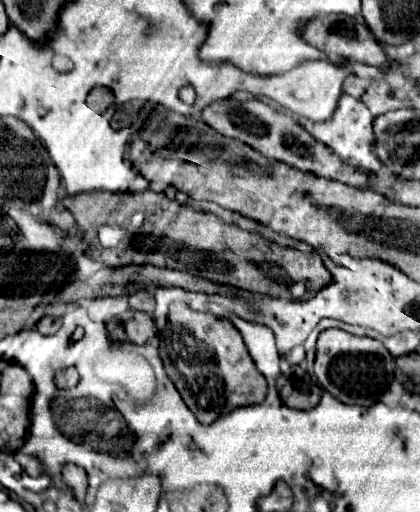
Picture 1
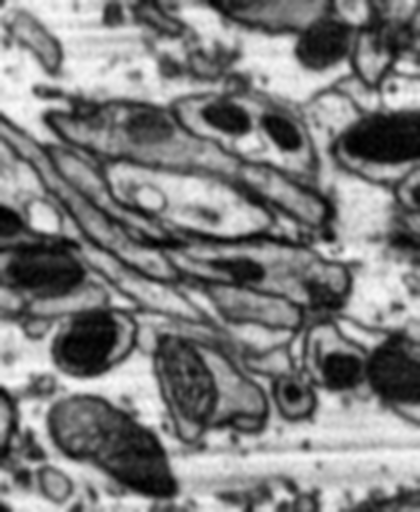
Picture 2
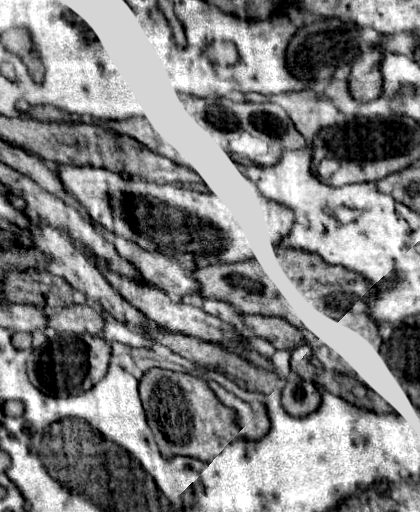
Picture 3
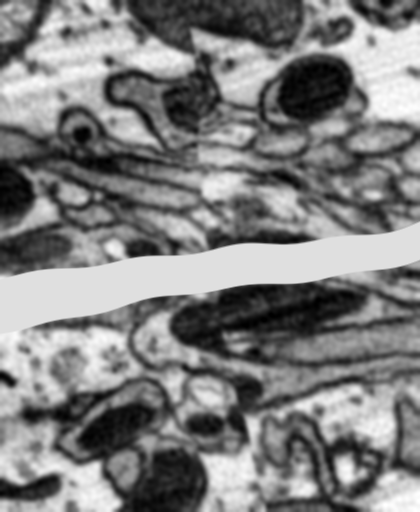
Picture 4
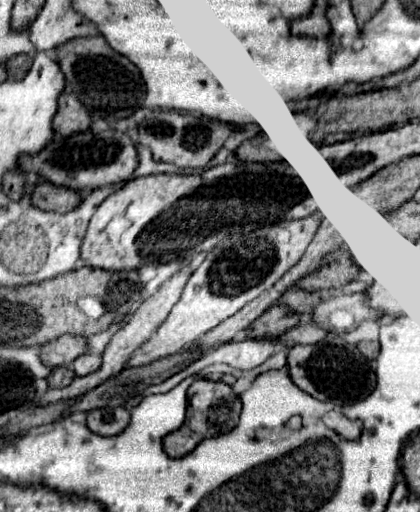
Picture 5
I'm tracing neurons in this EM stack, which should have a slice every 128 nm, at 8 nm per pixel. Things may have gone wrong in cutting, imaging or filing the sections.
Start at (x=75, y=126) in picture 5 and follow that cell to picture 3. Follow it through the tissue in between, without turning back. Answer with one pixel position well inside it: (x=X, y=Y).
(x=366, y=85)

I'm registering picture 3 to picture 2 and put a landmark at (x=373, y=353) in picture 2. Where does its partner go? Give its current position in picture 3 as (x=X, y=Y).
(x=398, y=330)

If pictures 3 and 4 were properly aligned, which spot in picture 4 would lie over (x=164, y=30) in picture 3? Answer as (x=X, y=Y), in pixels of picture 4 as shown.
(x=322, y=455)

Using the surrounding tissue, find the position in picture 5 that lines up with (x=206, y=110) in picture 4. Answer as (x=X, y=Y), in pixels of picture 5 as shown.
(x=230, y=378)

